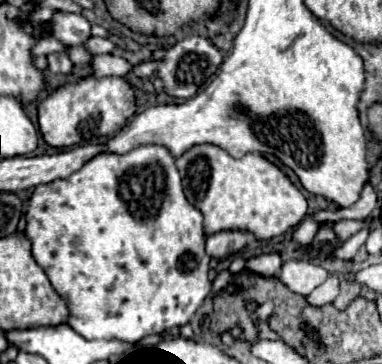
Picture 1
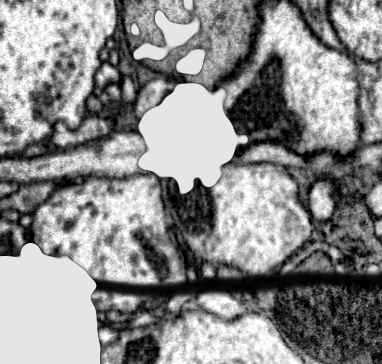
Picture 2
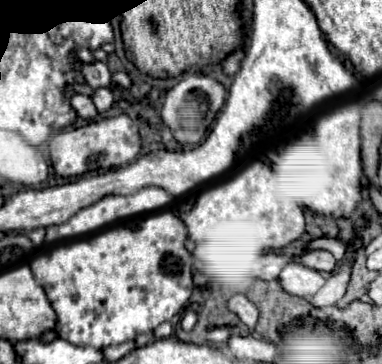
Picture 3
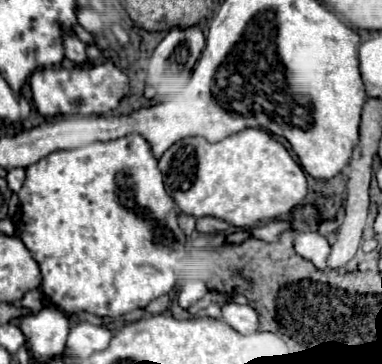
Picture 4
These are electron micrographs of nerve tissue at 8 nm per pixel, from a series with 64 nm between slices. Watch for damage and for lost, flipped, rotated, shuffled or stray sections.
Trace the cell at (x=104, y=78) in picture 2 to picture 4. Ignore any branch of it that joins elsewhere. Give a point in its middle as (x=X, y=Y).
(x=90, y=20)

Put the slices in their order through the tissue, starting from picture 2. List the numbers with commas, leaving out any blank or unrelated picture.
2, 4, 3, 1

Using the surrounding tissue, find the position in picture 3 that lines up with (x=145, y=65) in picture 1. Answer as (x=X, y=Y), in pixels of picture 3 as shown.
(x=153, y=102)

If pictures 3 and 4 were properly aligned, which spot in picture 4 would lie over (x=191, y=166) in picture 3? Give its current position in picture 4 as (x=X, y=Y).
(x=172, y=109)

